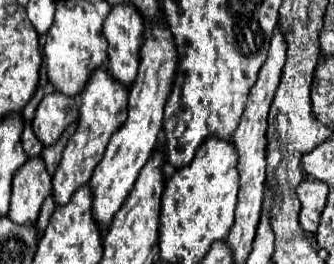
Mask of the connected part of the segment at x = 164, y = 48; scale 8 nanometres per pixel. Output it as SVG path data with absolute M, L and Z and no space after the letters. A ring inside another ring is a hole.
M162 22L162 26L154 26L154 30L144 32L144 46L142 46L142 60L140 60L138 76L134 80L134 86L130 88L128 118L112 134L106 154L100 160L100 164L94 168L94 174L88 184L94 194L92 196L92 218L100 230L106 230L110 226L114 214L120 210L126 196L132 192L132 186L140 170L152 158L158 132L162 130L164 104L170 94L174 70L176 70L176 50L170 38L170 30Z

